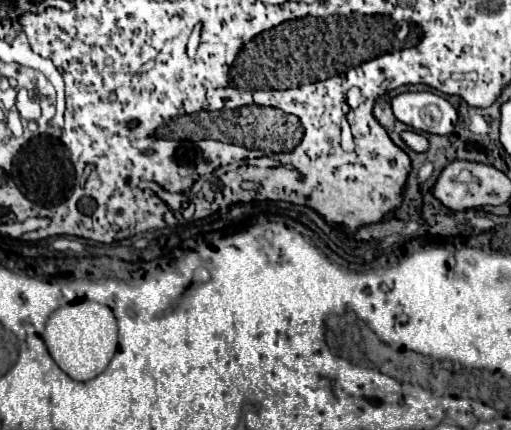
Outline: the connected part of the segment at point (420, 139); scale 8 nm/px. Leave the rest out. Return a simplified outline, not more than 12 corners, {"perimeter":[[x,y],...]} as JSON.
{"perimeter":[[404,132],[402,140],[416,152],[428,150],[428,140],[416,132]]}

